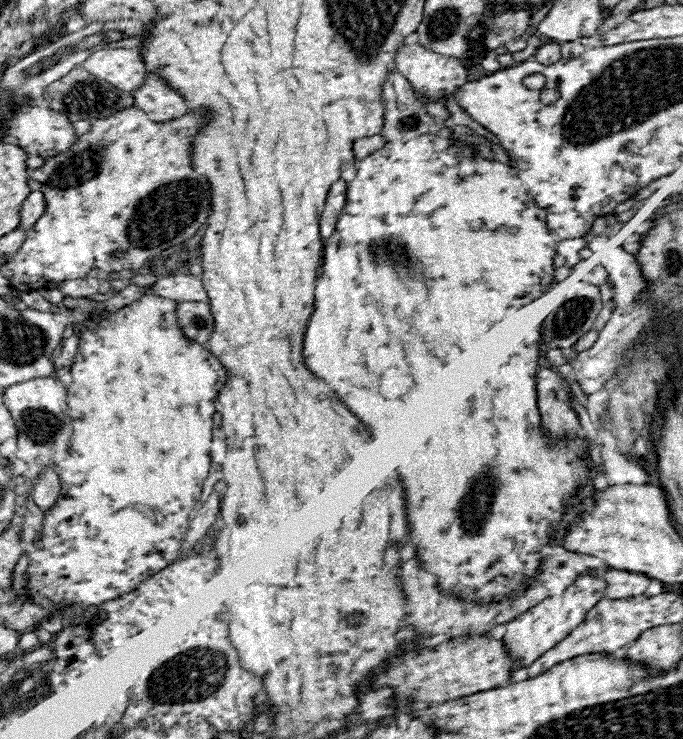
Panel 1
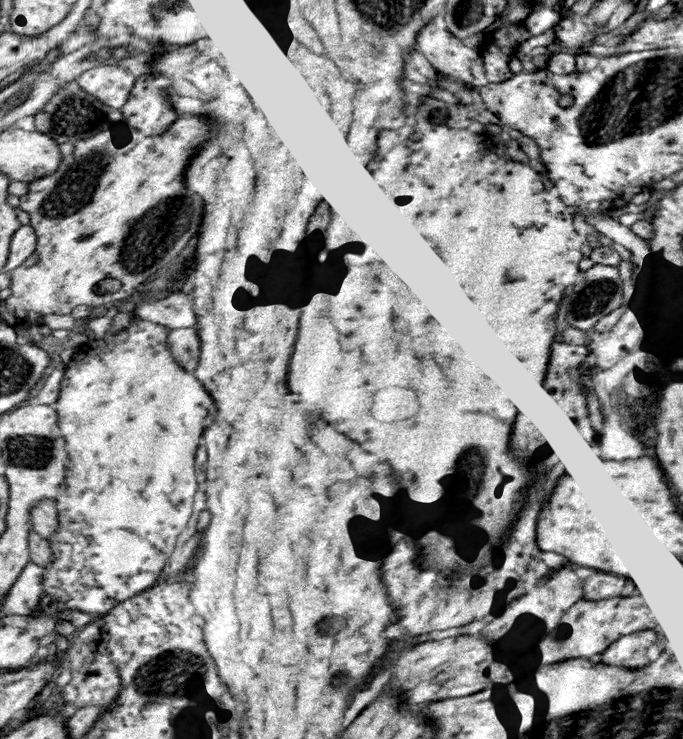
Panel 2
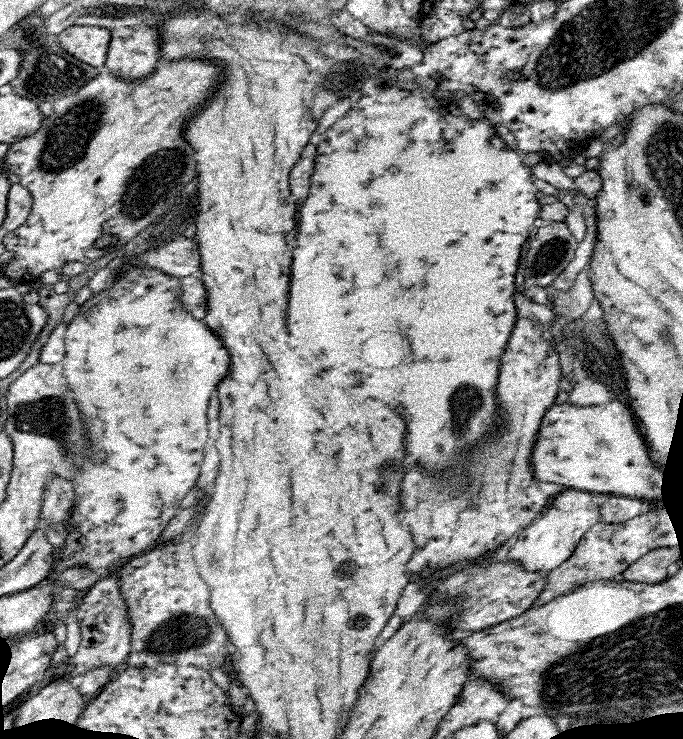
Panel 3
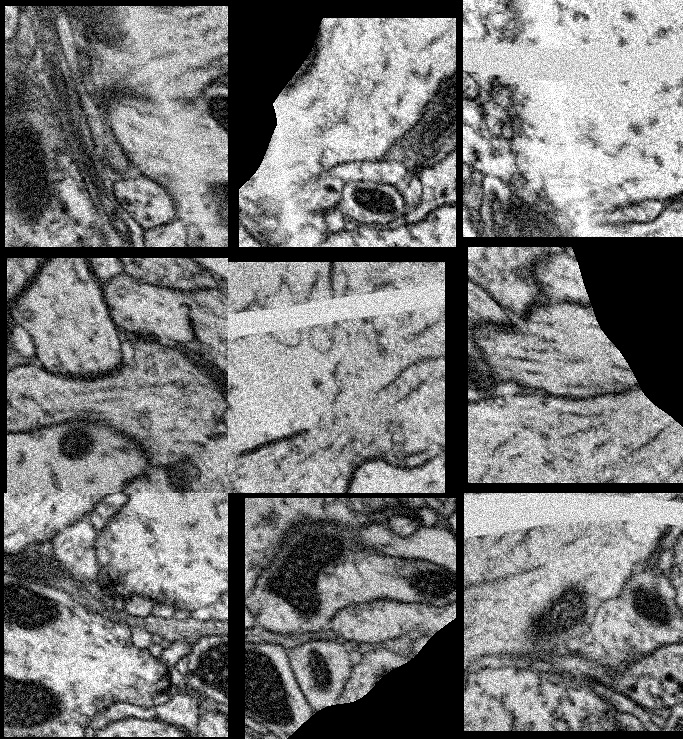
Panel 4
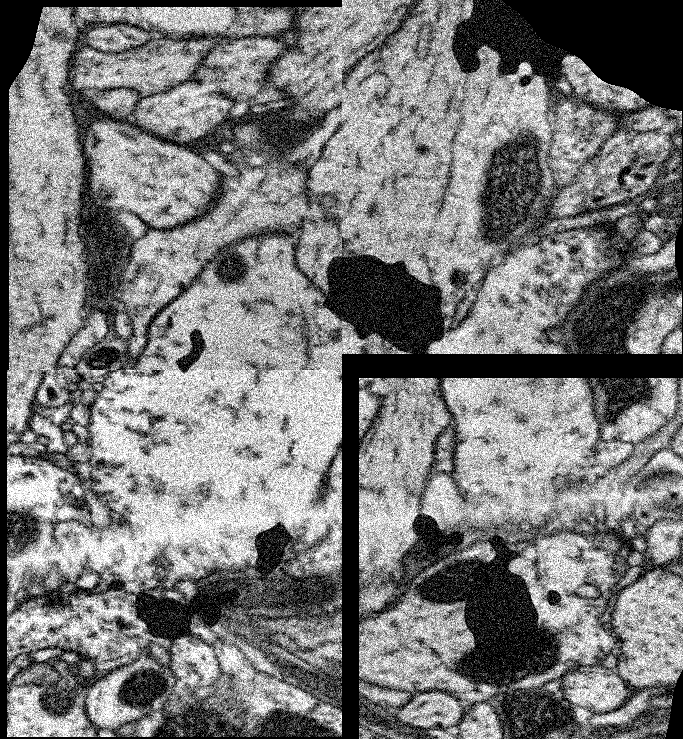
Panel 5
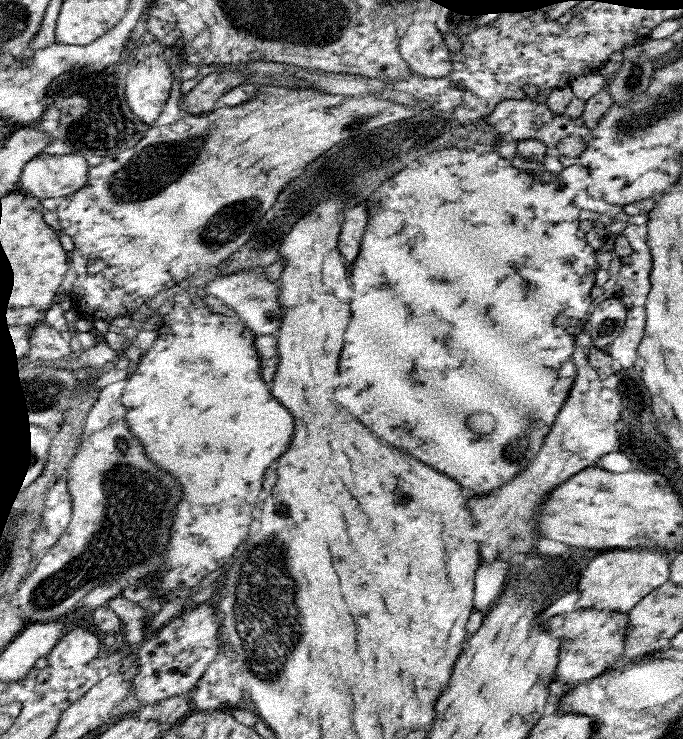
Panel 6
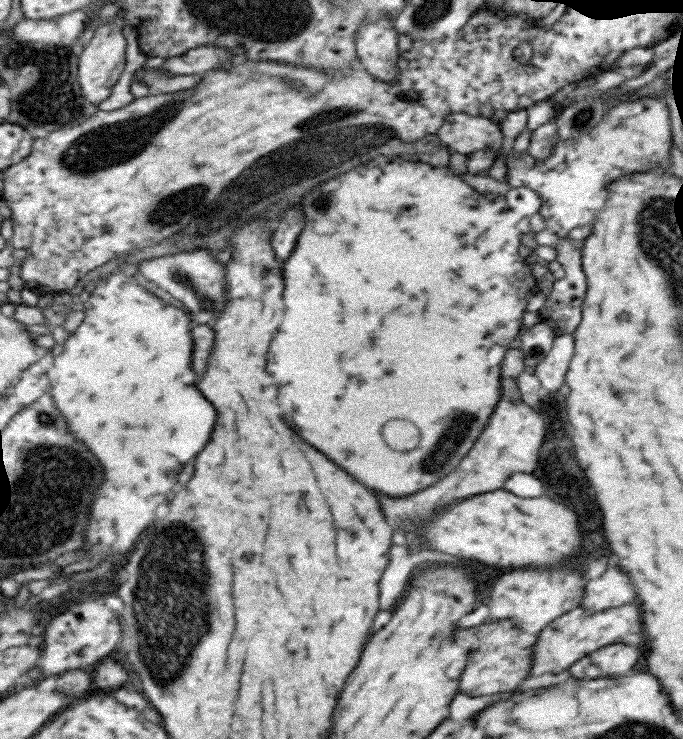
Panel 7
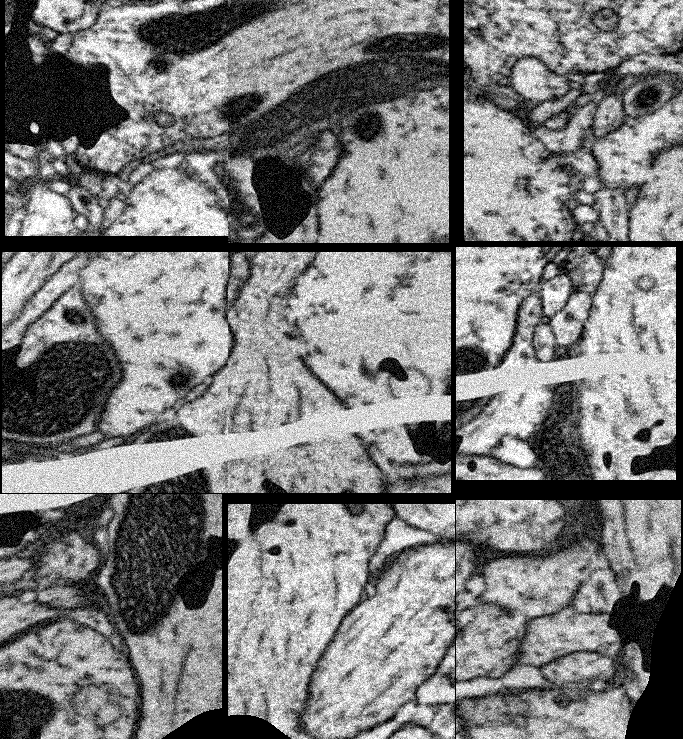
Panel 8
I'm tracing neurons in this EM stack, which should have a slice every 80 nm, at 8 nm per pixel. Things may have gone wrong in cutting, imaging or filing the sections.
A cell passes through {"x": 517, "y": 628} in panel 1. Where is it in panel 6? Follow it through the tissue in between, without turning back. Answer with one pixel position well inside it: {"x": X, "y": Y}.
{"x": 616, "y": 580}

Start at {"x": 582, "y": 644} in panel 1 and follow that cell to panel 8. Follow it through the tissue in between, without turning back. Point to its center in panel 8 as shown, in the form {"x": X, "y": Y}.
{"x": 545, "y": 639}

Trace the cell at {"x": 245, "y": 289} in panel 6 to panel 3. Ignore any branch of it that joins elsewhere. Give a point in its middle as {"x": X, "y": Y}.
{"x": 180, "y": 258}

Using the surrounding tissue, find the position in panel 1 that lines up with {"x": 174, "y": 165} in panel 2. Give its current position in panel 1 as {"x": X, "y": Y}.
{"x": 189, "y": 147}

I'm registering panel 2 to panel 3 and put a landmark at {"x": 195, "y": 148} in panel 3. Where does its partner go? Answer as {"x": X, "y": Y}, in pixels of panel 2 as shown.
{"x": 208, "y": 196}

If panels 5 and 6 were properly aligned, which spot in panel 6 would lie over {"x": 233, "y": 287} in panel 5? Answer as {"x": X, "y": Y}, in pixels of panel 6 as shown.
{"x": 509, "y": 439}

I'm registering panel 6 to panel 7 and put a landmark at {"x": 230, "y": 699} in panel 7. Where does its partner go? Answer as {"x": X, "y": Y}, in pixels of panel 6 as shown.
{"x": 336, "y": 702}

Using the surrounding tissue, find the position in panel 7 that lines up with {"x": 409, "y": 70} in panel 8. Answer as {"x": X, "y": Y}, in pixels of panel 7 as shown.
{"x": 353, "y": 140}

